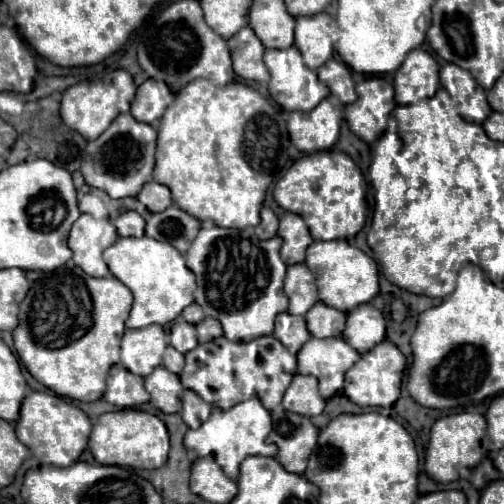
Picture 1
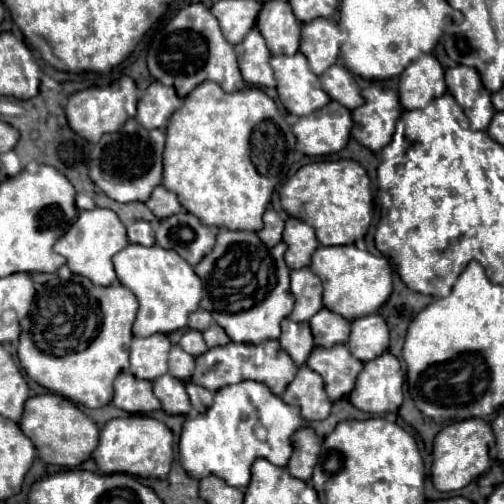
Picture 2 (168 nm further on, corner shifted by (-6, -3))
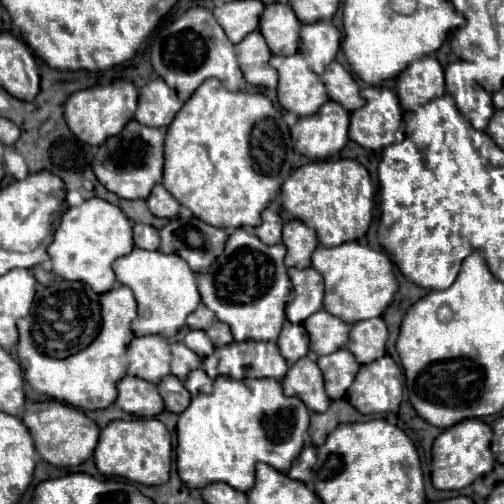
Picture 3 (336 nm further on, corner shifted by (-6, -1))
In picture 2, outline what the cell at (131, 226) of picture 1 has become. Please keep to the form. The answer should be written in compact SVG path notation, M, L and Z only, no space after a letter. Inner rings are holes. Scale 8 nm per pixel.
M134 221L128 227L128 241L130 243L138 243L138 245L154 245L154 231L152 225L148 221Z

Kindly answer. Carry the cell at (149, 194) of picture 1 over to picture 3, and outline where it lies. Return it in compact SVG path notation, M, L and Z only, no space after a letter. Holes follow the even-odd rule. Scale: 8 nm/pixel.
M156 185L150 193L150 197L146 199L152 215L156 217L166 217L166 219L172 219L178 215L178 209L180 209L180 203L164 189L164 185Z

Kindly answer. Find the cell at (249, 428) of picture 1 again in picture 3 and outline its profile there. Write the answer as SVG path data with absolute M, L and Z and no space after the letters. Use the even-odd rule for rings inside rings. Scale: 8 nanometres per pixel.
M216 377L214 391L192 397L192 403L177 422L176 467L178 475L188 489L202 489L210 483L228 483L242 493L250 491L254 485L256 463L268 463L276 471L286 473L292 461L300 455L306 445L306 431L310 425L308 407L298 397L286 397L276 379L228 379Z

